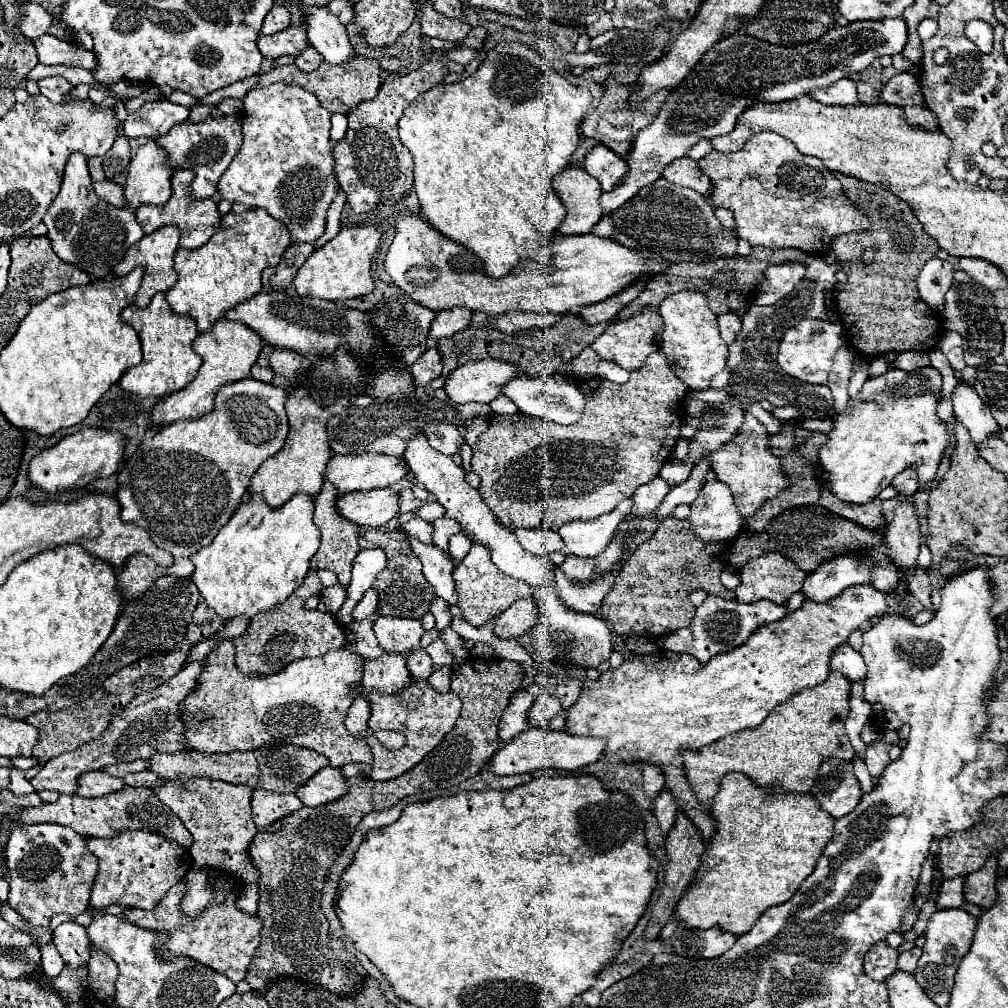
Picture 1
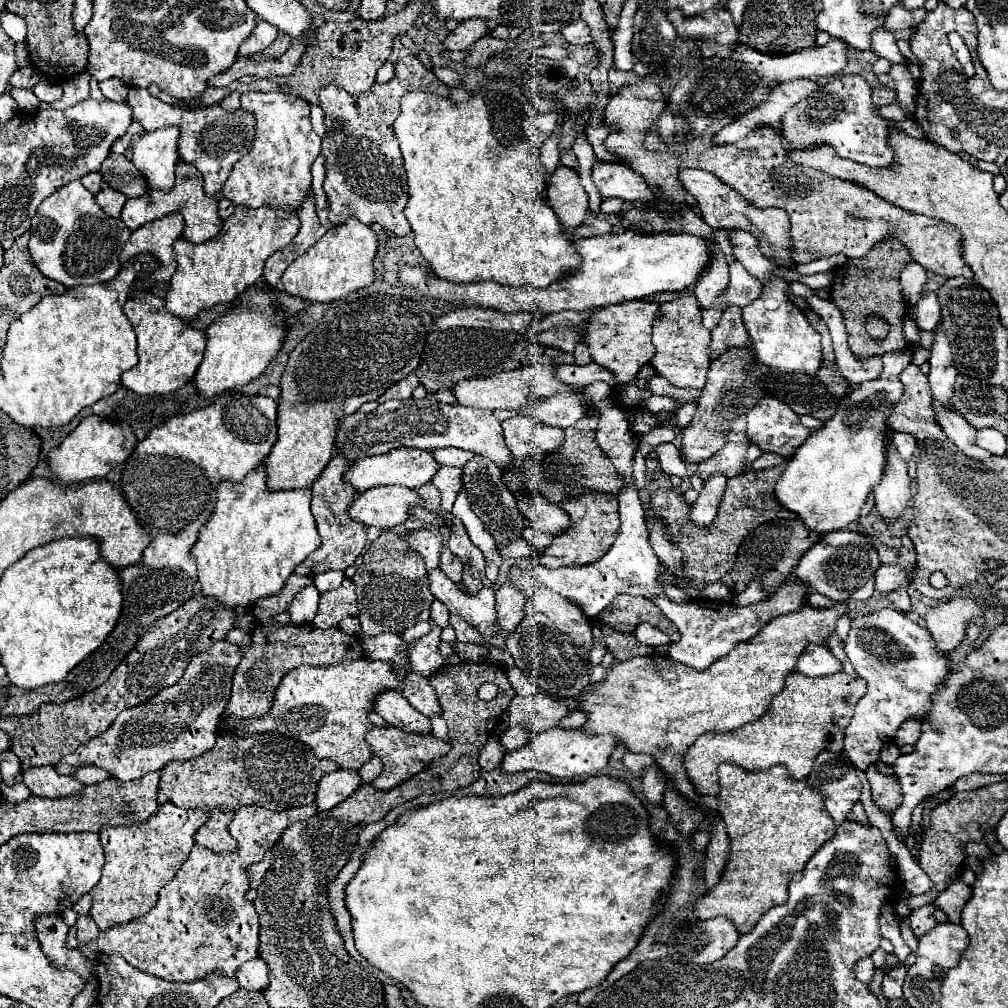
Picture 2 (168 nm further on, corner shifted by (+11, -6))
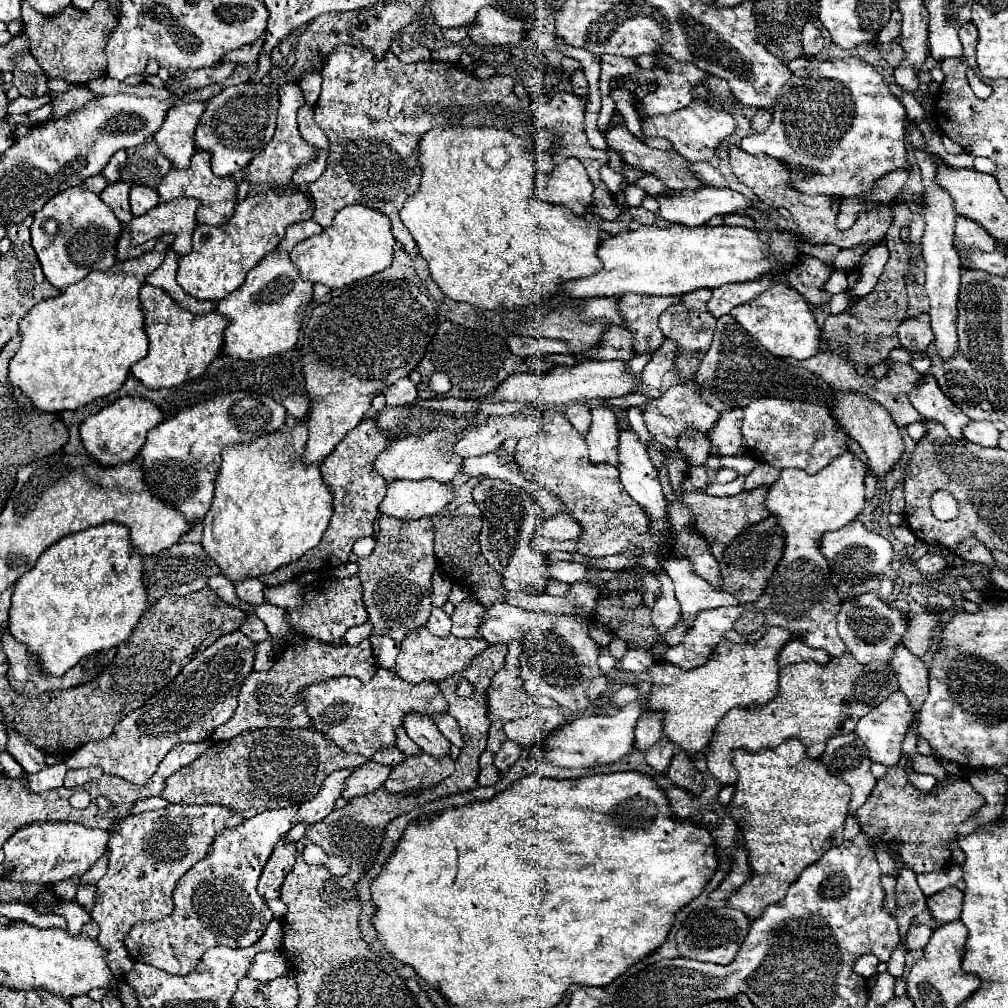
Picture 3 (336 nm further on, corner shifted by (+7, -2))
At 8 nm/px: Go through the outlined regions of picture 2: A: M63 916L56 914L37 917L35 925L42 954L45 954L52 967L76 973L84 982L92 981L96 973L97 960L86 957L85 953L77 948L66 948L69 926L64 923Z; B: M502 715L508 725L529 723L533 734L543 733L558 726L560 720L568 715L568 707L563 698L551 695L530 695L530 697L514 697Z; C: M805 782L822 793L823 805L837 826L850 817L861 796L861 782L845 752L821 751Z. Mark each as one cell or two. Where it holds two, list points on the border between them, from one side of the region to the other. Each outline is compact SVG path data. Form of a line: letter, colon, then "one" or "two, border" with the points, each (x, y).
A: one
B: one
C: one

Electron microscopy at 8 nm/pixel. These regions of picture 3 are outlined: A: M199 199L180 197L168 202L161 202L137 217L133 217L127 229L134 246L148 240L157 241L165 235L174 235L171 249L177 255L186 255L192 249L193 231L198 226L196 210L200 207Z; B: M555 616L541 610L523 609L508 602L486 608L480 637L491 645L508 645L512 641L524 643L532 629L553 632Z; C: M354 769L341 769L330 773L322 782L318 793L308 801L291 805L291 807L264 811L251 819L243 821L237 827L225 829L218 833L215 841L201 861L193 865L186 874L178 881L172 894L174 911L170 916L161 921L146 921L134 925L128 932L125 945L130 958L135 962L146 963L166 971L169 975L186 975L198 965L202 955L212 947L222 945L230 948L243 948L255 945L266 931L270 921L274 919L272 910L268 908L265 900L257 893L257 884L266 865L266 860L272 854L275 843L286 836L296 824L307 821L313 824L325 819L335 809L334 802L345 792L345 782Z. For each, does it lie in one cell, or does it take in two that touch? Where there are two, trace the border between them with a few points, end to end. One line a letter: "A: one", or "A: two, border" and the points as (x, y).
A: one
B: one
C: one

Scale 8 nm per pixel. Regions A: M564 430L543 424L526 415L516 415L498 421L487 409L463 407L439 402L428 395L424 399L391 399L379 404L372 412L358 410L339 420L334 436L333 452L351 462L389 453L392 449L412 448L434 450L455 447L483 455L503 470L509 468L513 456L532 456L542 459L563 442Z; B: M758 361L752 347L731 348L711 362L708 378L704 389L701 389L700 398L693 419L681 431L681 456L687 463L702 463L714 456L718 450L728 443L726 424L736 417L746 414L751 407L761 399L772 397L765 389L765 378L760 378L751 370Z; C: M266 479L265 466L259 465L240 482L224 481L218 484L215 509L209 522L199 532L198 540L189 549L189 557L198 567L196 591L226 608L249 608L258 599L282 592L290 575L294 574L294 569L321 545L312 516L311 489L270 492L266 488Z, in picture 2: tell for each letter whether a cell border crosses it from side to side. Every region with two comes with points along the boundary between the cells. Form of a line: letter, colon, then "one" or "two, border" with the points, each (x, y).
A: two, border (501, 422), (503, 441), (513, 455)
B: one
C: one

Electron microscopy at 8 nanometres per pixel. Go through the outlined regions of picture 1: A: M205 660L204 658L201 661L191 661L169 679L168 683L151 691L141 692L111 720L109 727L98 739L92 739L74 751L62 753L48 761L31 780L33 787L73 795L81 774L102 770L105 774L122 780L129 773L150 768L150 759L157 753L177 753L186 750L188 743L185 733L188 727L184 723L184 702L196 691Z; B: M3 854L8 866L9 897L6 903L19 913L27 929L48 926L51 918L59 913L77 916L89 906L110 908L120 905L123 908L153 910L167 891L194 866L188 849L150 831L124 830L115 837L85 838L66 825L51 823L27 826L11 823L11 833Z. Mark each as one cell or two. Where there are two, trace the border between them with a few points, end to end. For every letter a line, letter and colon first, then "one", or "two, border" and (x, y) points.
A: two, border (148, 763), (141, 759), (121, 761), (109, 764), (101, 769)
B: two, border (86, 838), (87, 846), (95, 855), (98, 863), (98, 871), (90, 889), (90, 905)

